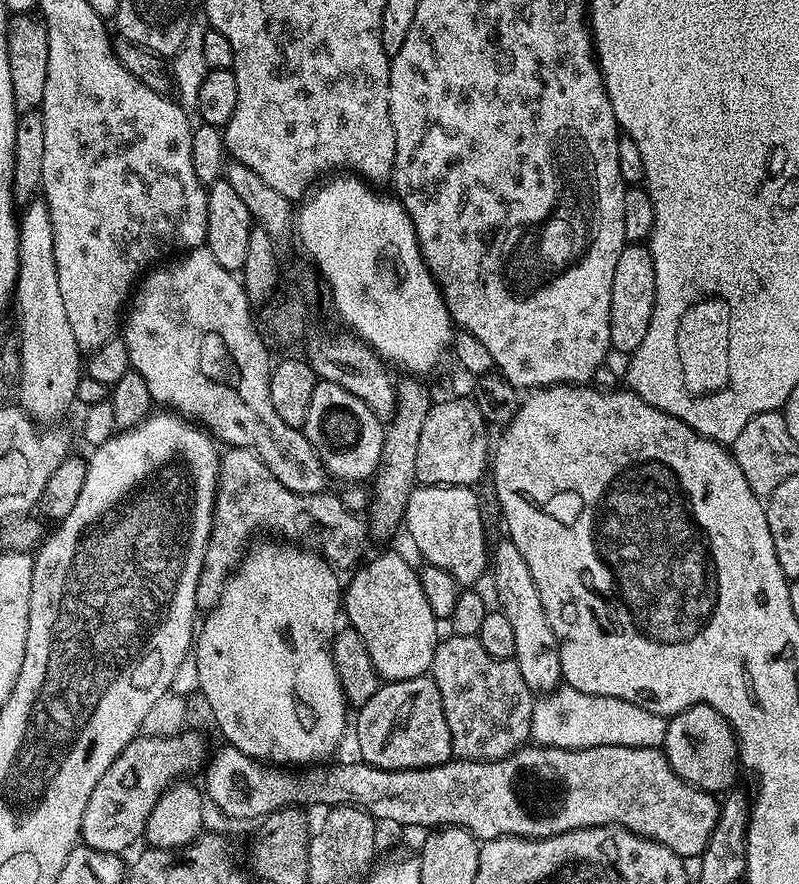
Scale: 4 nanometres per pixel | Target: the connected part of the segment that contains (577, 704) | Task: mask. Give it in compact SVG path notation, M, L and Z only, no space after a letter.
M562 686L555 692L541 695L532 706L532 735L531 739L537 745L545 748L594 748L596 746L634 746L635 748L660 748L666 738L668 720L663 716L654 714L650 710L642 710L642 706L634 706L634 702L626 702L622 698L610 698L609 696L599 696L598 694L586 694L577 688Z

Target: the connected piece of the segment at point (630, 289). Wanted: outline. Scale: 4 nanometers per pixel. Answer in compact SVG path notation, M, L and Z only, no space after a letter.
M625 243L618 266L614 269L614 286L610 294L610 345L623 354L638 350L654 310L656 283L654 282L654 258L651 247Z

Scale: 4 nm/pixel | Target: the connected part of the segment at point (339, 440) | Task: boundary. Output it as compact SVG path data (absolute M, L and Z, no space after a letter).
M320 380L314 386L310 414L306 414L302 431L320 455L329 477L337 481L367 481L380 465L384 430L385 425L369 410L366 402L354 398L354 394L342 390L342 386L329 380Z

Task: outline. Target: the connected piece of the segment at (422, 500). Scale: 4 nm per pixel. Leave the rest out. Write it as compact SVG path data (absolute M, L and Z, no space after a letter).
M458 484L418 486L410 494L403 518L406 530L414 538L416 549L421 557L431 567L446 570L446 574L453 576L461 586L475 585L472 583L483 572L485 575L490 564L490 544L484 541L484 516L480 513L480 500L472 492L475 491L471 487Z

